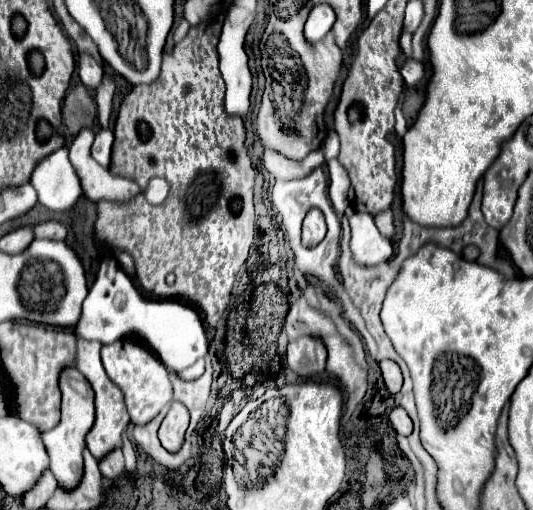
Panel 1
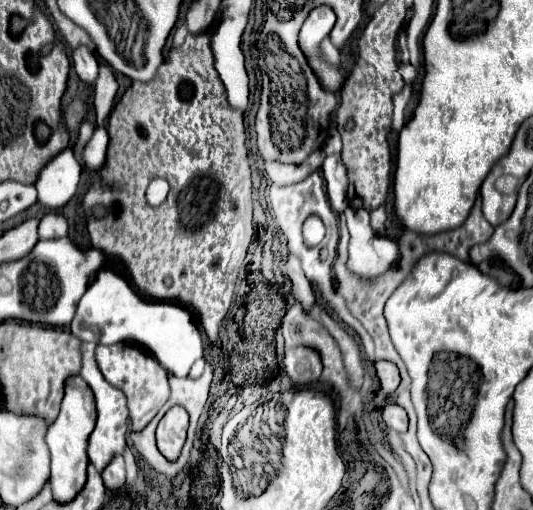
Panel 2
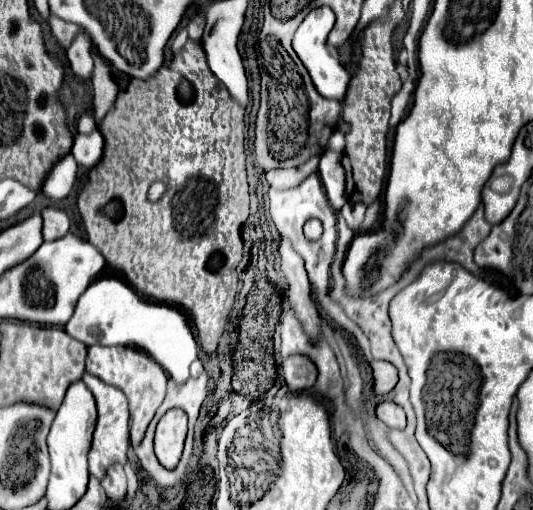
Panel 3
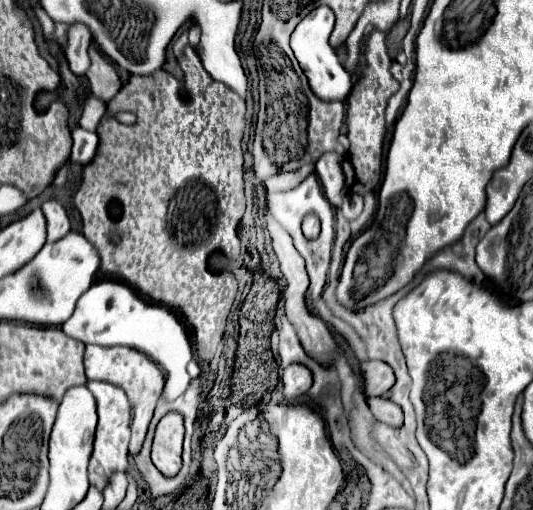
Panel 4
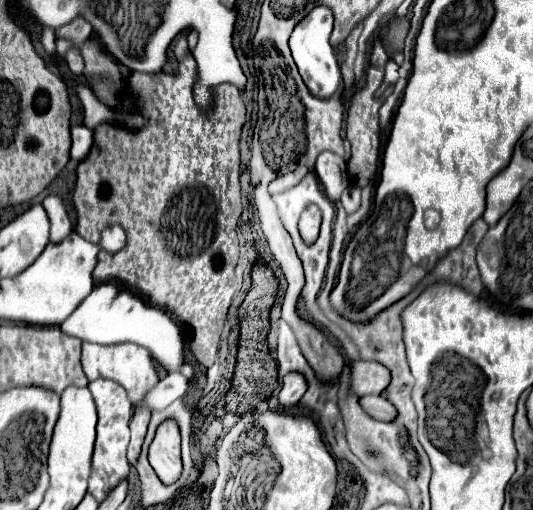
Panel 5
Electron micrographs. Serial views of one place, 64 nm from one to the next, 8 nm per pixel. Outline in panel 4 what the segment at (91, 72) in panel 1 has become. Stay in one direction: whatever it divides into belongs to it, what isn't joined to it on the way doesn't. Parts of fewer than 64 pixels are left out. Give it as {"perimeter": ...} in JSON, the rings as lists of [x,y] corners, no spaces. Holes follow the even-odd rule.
{"perimeter":[[[72,24],[70,26],[66,58],[68,58],[70,70],[76,76],[84,76],[86,68],[90,68],[90,58],[88,58],[90,42],[92,42],[92,34],[84,24]]]}

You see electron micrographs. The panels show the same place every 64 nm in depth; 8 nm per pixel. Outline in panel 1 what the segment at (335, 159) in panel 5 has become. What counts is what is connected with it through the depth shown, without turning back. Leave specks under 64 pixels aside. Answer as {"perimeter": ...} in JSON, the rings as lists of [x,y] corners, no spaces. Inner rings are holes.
{"perimeter":[[[338,160],[328,162],[328,174],[330,174],[330,200],[334,204],[336,214],[342,216],[346,206],[348,206],[346,192],[348,192],[350,180],[348,180],[348,174],[346,174],[346,170],[342,168],[342,164]]]}

